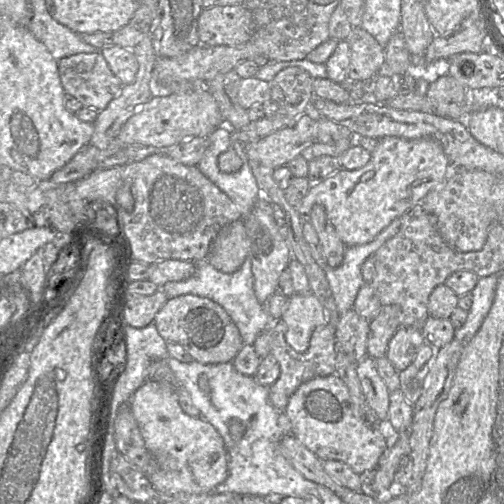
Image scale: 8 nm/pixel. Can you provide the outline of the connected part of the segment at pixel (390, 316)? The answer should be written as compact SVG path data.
M392 304L382 306L377 316L370 321L370 328L367 339L367 356L378 359L386 355L390 339L401 327L402 309L399 305Z

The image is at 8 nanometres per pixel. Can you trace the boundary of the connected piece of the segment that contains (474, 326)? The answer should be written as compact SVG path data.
M499 274L481 277L472 290L472 306L468 310L465 323L455 330L454 338L470 341L478 332L493 304Z

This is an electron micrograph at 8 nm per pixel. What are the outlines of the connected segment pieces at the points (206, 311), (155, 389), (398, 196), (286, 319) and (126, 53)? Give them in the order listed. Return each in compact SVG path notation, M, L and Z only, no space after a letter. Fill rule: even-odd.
M186 294L169 298L154 317L159 335L166 341L181 345L201 364L232 362L243 346L239 330L222 306L211 299Z
M146 380L131 396L129 407L138 425L145 447L150 453L146 477L153 488L165 498L178 493L208 494L228 476L227 451L222 437L202 417L191 417L180 407L175 389L168 383Z
M384 137L379 139L377 147L371 152L370 161L364 167L356 170L341 168L324 180L312 184L296 209L302 217L307 218L315 204L322 205L345 246L362 245L372 241L394 219L416 206L431 190L441 185L450 173L451 163L436 140Z
M311 292L289 297L281 320L287 326L286 342L299 353L308 349L311 335L317 327L328 325L323 306Z
M111 44L99 51L123 85L128 85L135 80L139 65L132 49Z

